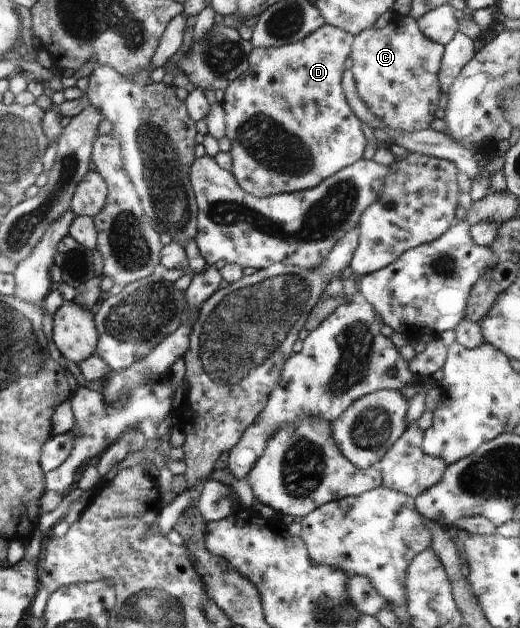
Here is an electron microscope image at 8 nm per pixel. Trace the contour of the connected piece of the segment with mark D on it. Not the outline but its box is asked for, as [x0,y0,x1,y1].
[221,23,368,198]

